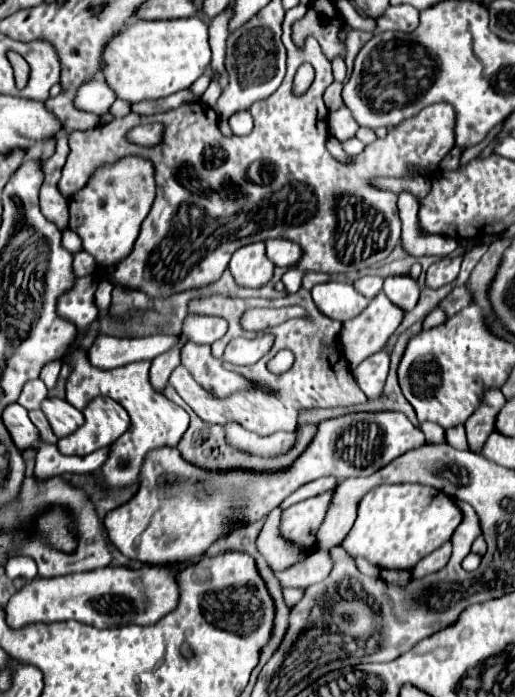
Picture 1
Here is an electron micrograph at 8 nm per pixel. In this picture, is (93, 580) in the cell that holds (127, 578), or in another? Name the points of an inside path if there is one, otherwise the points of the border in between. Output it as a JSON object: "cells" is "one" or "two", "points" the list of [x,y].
{"cells":"one","points":[[124,576]]}

